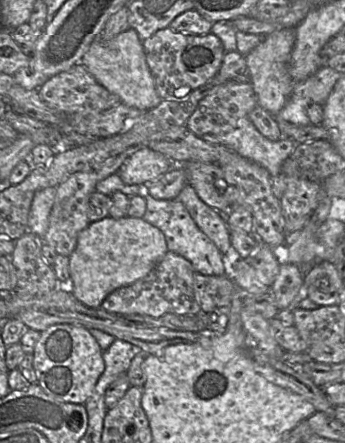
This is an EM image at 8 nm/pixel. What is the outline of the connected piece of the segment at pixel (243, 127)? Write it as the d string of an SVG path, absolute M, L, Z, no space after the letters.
M248 116L243 117L237 127L223 134L199 136L213 144L220 144L265 168L273 178L280 175L283 163L297 147L297 142L288 137L271 141L262 135Z

